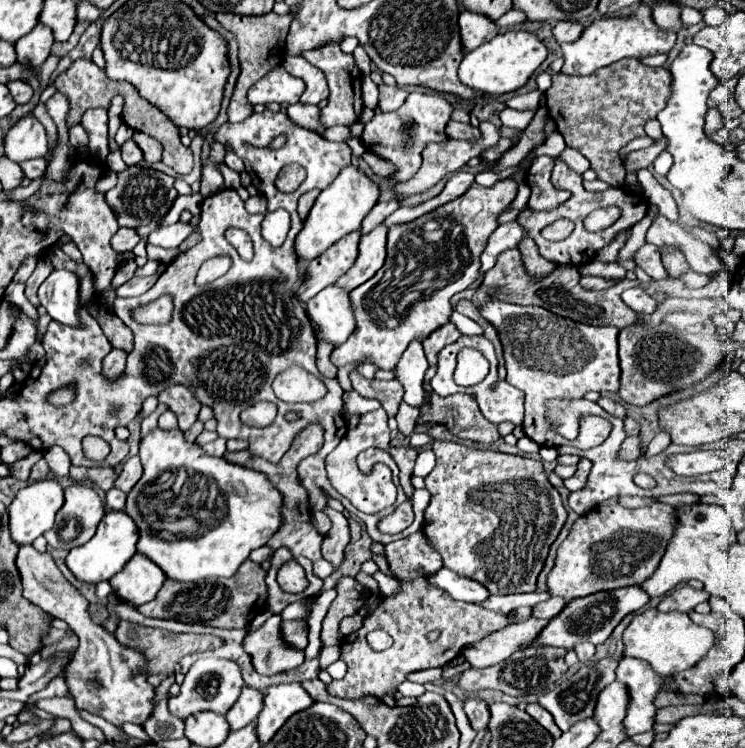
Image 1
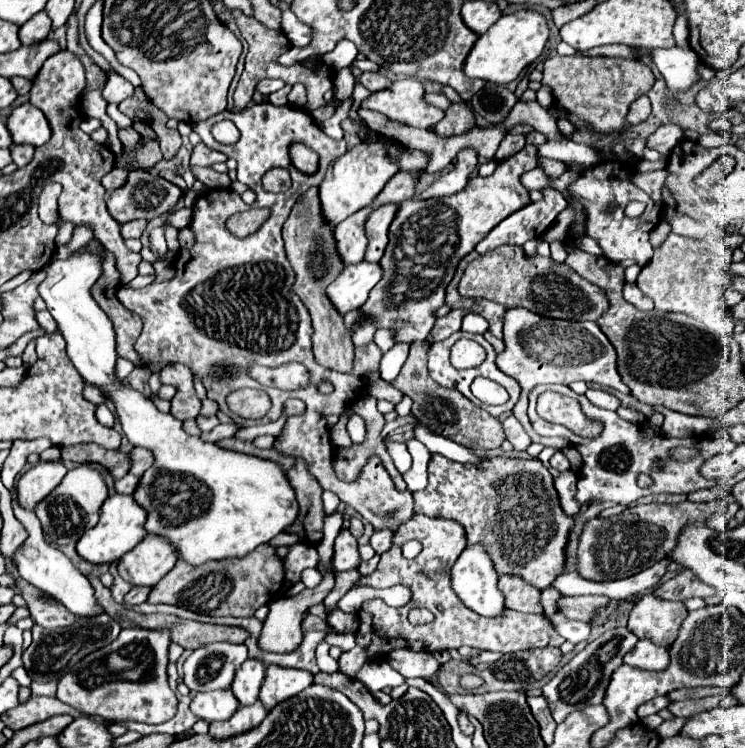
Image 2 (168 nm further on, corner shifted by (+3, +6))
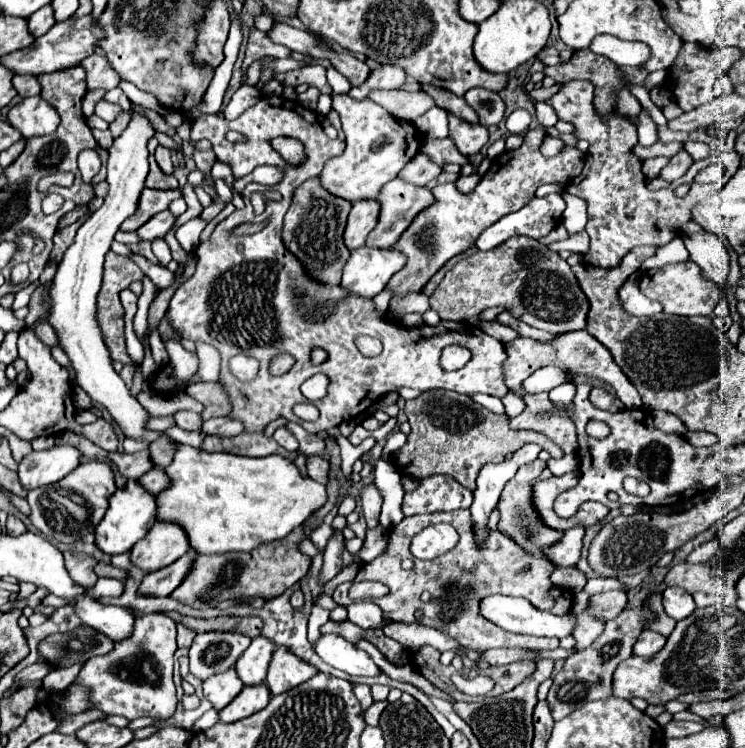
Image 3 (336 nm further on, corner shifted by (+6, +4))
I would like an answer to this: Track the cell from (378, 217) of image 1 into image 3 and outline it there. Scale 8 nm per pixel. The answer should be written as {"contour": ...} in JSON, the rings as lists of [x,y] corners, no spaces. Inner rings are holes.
{"contour":[[[417,154],[405,168],[403,172],[399,172],[399,178],[403,178],[405,182],[413,182],[417,186],[425,186],[427,182],[435,180],[439,174],[443,172],[443,166],[437,166],[435,162],[431,162],[429,156],[425,154]]]}

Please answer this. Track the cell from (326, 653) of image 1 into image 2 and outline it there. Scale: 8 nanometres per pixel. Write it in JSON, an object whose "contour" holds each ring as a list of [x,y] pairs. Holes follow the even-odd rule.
{"contour":[[[328,634],[326,642],[330,646],[338,646],[342,650],[352,650],[354,648],[354,634]]]}

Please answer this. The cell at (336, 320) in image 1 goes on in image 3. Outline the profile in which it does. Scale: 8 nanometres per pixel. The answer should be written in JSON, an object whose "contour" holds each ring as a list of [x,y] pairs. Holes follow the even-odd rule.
{"contour":[[[357,248],[345,264],[341,284],[359,296],[377,296],[391,276],[407,264],[407,256],[395,248]]]}

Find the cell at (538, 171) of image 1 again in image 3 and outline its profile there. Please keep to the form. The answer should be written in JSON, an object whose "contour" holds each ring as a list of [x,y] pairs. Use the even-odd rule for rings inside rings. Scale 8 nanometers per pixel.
{"contour":[[[561,196],[533,198],[519,212],[507,214],[489,228],[485,228],[483,234],[477,238],[477,248],[491,250],[509,240],[511,236],[523,236],[523,234],[543,238],[563,220],[563,210],[565,200]]]}

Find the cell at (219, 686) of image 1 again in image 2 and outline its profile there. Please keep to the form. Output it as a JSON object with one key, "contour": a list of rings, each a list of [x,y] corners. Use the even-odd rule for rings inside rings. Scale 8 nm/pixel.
{"contour":[[[216,642],[194,650],[184,662],[184,684],[190,692],[228,690],[238,666],[248,658],[244,644]]]}

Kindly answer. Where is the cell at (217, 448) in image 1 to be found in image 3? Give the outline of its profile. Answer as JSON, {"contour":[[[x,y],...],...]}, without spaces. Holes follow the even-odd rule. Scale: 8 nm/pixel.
{"contour":[[[229,416],[211,418],[211,420],[203,422],[203,432],[205,434],[215,434],[215,436],[235,436],[235,434],[243,432],[243,422],[233,420]]]}

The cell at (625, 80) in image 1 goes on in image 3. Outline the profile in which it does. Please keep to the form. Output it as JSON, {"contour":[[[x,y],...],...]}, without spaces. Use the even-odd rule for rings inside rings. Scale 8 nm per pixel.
{"contour":[[[577,50],[573,52],[571,60],[563,66],[547,66],[545,76],[551,76],[555,82],[563,80],[589,80],[595,84],[595,110],[599,114],[607,114],[615,110],[613,90],[623,88],[621,72],[617,66],[591,50]]]}

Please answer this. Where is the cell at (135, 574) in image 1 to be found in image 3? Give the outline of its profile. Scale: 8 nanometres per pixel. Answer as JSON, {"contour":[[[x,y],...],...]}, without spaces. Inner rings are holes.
{"contour":[[[155,522],[143,540],[131,550],[131,562],[145,572],[169,566],[189,550],[185,530],[175,522]]]}

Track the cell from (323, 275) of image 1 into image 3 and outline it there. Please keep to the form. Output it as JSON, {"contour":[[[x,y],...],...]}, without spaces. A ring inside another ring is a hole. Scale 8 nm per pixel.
{"contour":[[[357,200],[349,212],[345,228],[345,244],[349,250],[355,250],[365,244],[369,232],[375,228],[379,216],[377,200]]]}

